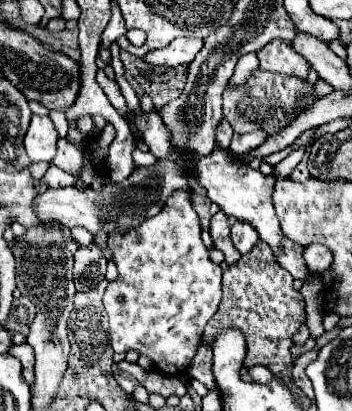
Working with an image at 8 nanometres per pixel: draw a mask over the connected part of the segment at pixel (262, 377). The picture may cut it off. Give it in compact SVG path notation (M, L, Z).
M253 366L248 369L254 382L267 384L273 379L273 374L264 366Z

